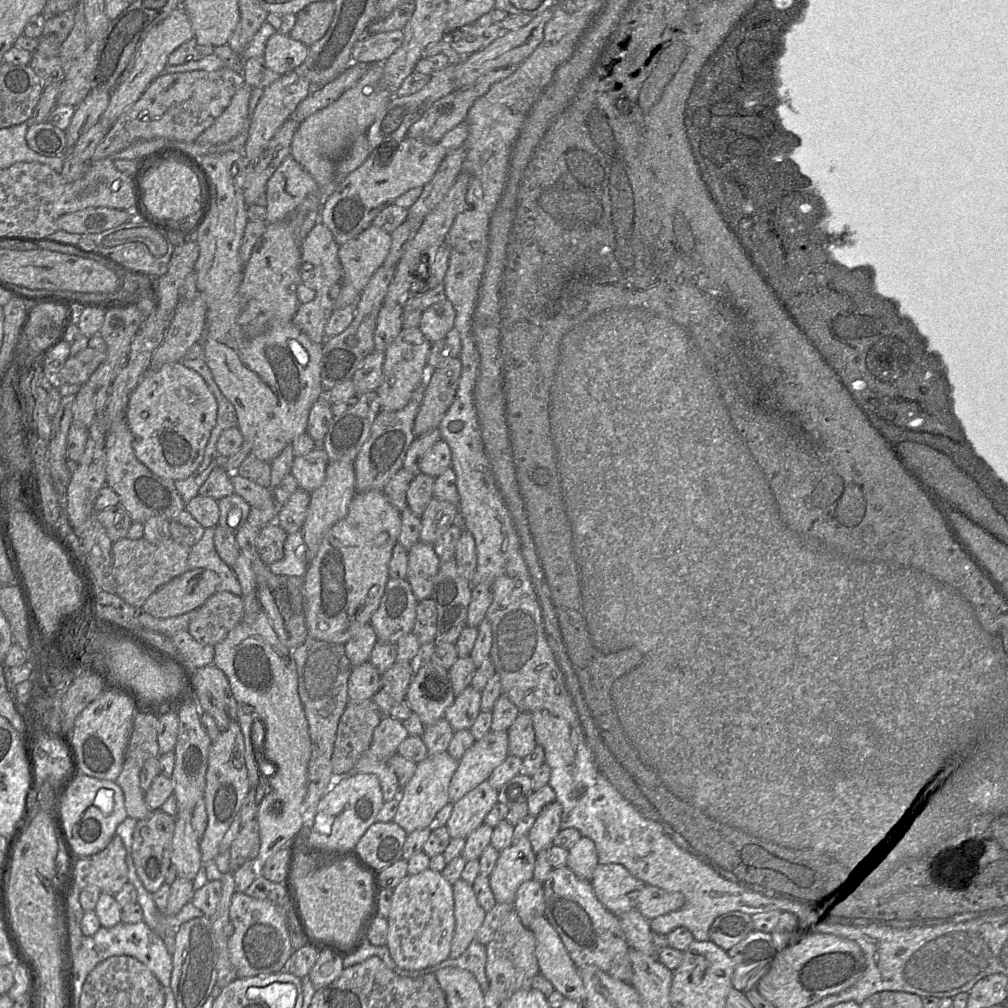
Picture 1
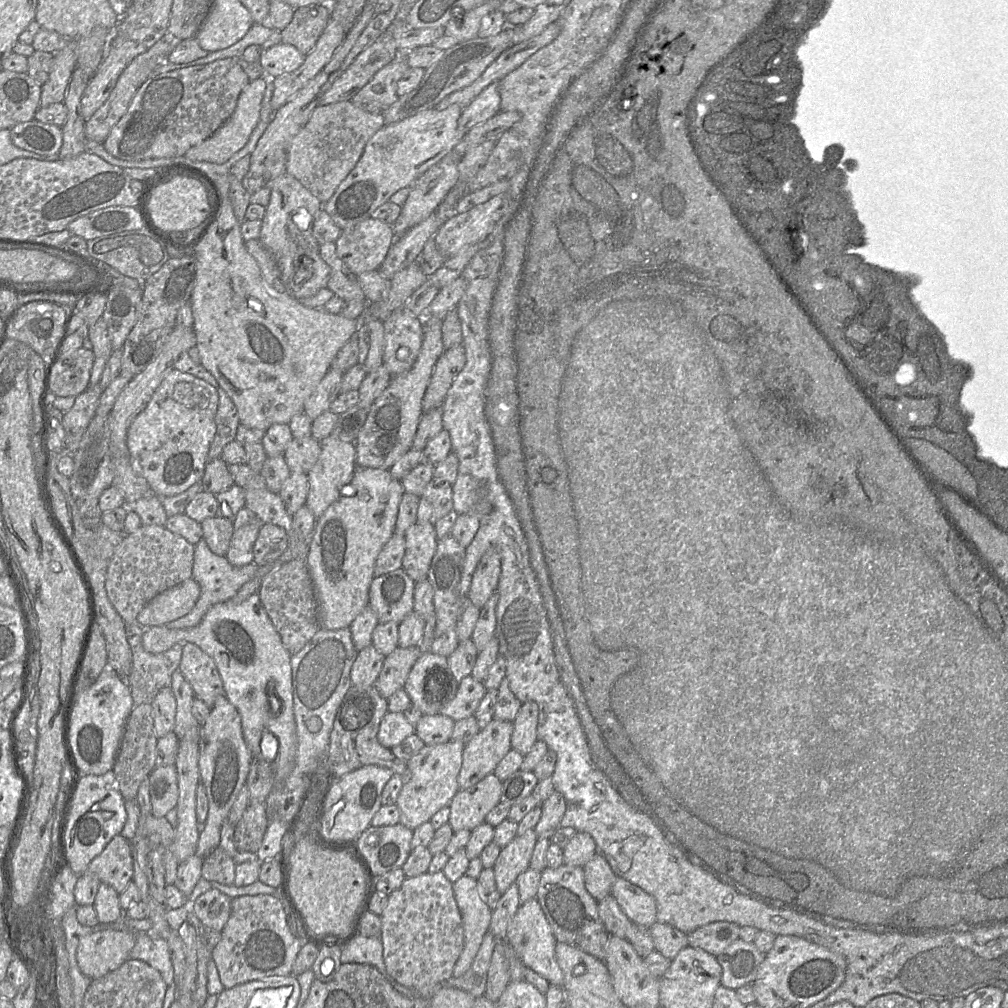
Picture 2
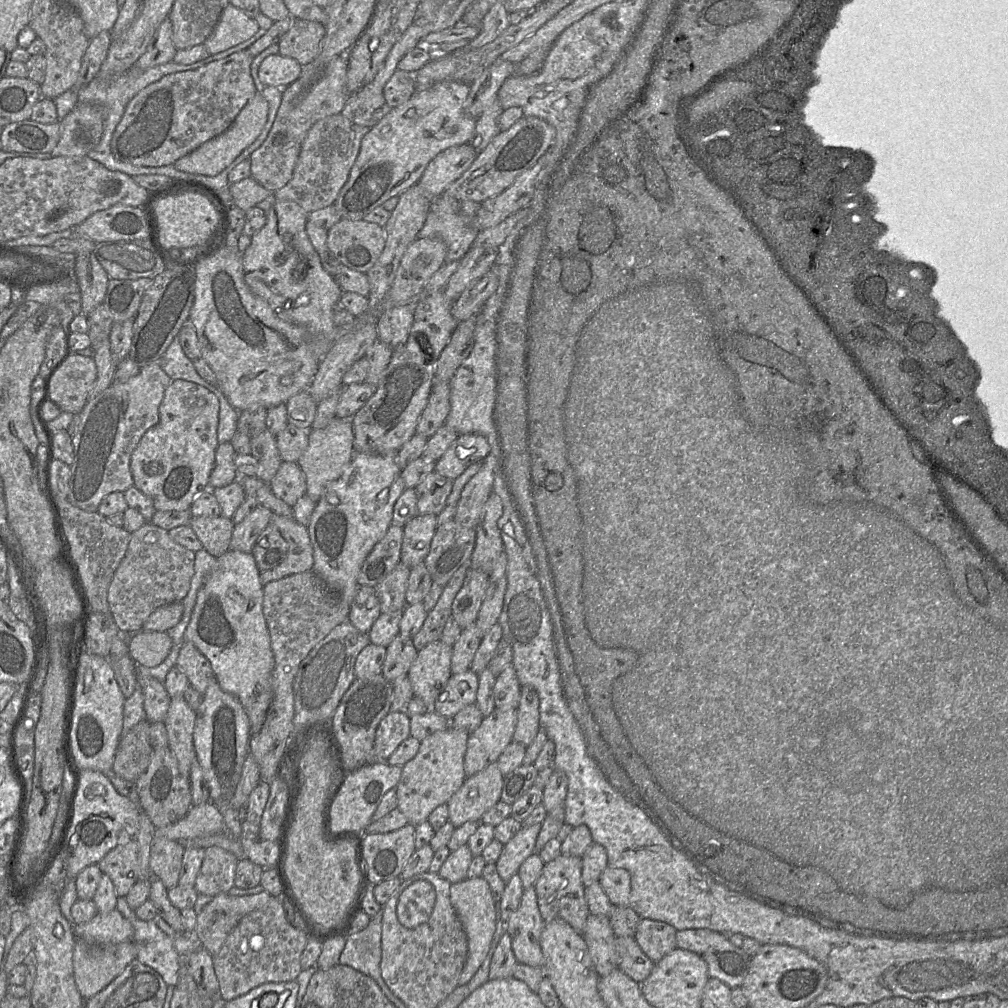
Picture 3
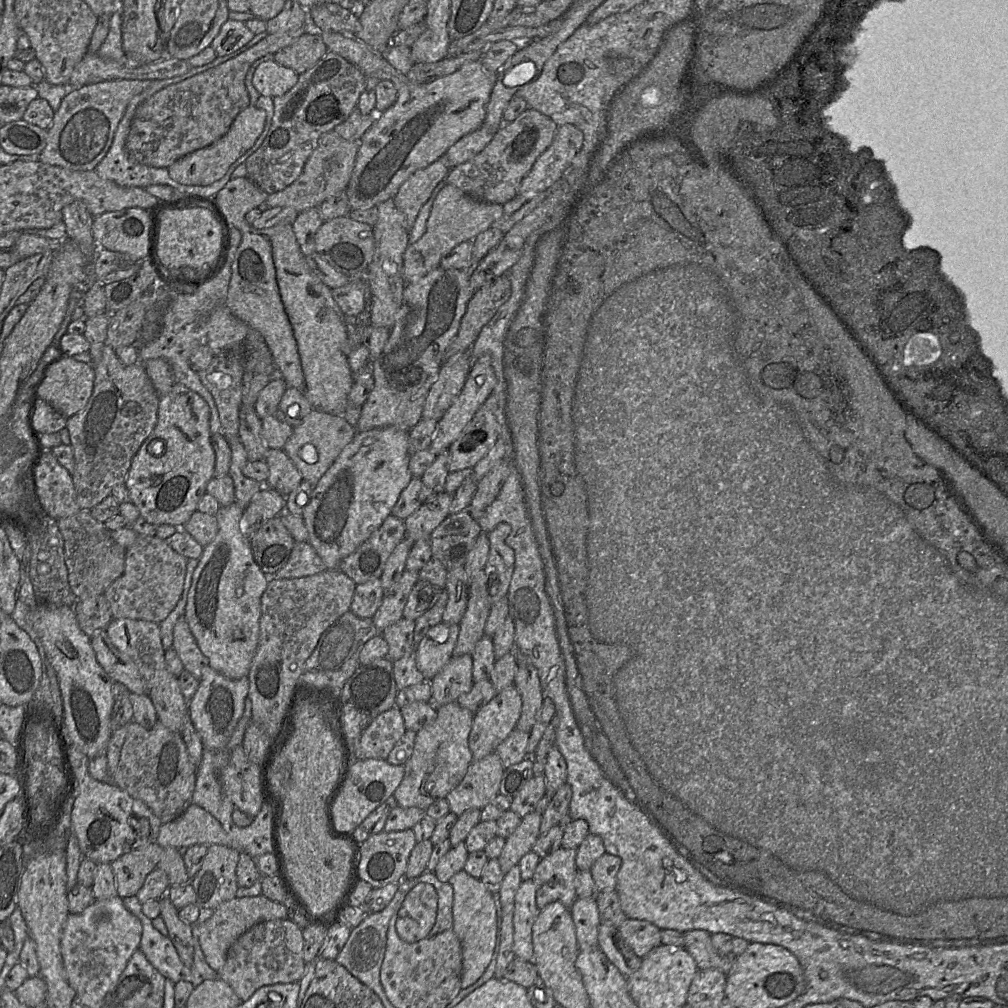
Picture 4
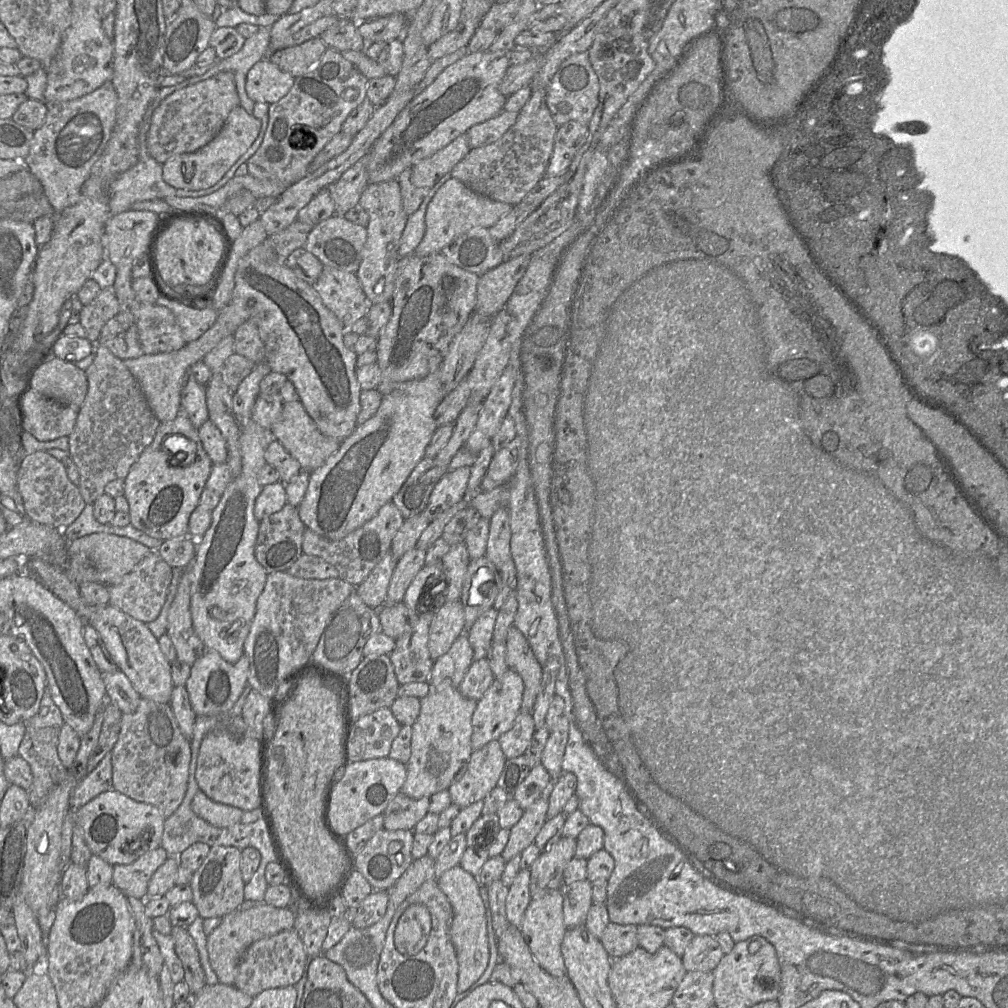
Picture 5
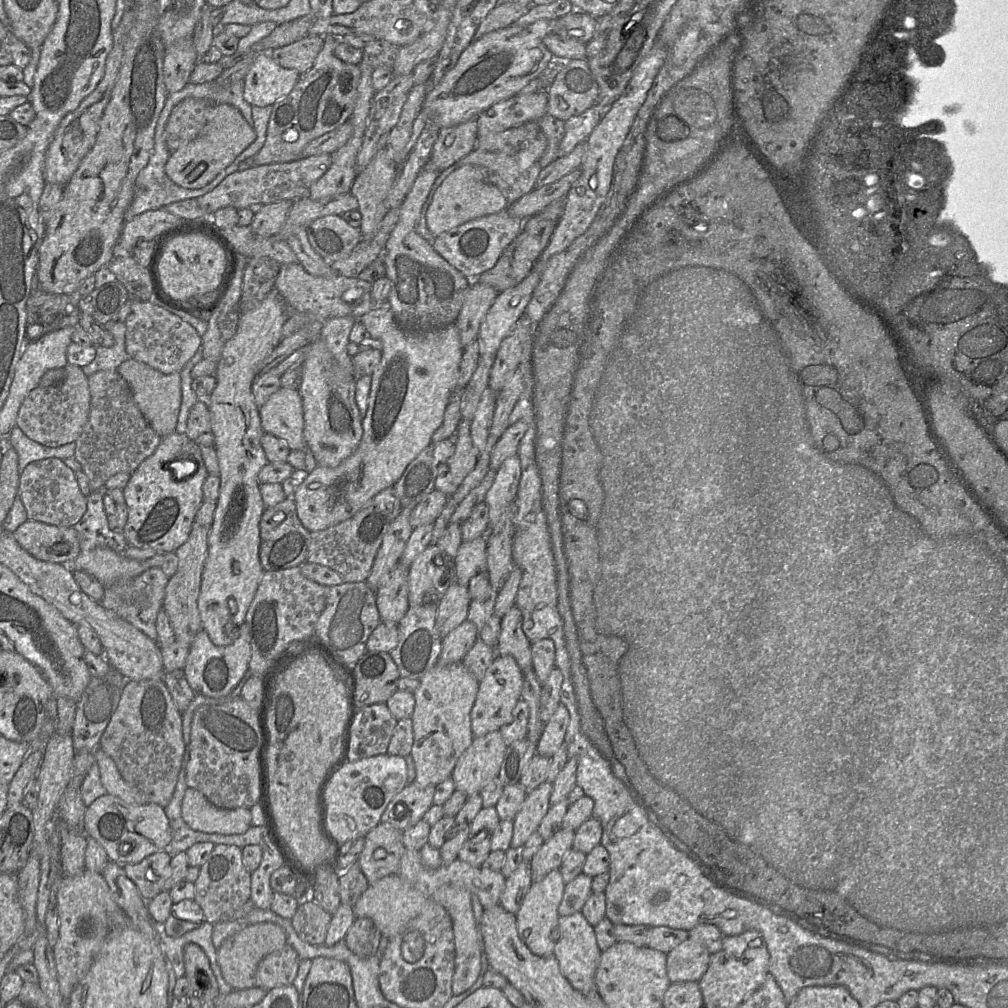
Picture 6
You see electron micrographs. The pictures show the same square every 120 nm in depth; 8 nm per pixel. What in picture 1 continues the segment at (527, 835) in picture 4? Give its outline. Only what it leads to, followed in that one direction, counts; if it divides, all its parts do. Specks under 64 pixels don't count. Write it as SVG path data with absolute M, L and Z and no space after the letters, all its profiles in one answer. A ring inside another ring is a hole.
M528 836L521 837L499 853L489 876L497 903L514 903L519 886L533 879L536 854Z

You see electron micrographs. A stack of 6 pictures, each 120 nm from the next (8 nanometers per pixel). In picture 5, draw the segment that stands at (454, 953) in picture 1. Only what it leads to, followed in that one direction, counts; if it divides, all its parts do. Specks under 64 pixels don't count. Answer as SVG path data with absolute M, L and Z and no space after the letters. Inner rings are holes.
M457 865L440 876L437 880L439 888L447 896L453 909L451 925L451 941L458 961L457 992L465 992L478 981L489 962L489 944L485 907L480 894L480 883L477 877Z

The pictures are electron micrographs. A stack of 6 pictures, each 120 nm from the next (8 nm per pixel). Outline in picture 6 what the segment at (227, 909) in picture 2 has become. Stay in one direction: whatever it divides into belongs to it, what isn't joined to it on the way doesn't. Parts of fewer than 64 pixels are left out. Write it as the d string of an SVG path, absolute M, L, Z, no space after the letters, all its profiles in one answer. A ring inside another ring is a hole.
M262 922L243 928L227 938L217 950L218 963L225 981L233 990L254 987L255 974L259 963L264 957L281 949L286 943L285 931L278 924Z

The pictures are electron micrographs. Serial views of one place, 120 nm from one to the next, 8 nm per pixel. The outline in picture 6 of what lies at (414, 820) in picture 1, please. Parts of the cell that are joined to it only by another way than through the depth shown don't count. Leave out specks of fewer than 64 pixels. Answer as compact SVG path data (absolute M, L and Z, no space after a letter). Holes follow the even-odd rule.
M462 662L450 665L437 663L420 679L420 685L414 692L415 707L411 716L414 732L411 756L416 768L416 784L438 785L452 775L458 759L474 739L470 712L478 688L479 681Z

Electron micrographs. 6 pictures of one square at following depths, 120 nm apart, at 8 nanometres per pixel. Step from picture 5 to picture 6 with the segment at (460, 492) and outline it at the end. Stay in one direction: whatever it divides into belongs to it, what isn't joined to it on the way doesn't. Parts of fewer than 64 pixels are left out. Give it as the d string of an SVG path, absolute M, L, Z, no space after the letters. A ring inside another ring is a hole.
M462 419L453 437L454 453L435 481L435 490L452 496L462 484L465 477L473 470L478 458L478 451L473 445L471 421Z

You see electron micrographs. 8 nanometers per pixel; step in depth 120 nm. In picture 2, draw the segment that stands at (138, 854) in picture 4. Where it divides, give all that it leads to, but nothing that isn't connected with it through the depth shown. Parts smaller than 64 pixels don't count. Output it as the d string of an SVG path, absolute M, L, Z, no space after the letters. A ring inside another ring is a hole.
M118 834L88 865L87 872L122 893L133 876L133 864L129 841Z

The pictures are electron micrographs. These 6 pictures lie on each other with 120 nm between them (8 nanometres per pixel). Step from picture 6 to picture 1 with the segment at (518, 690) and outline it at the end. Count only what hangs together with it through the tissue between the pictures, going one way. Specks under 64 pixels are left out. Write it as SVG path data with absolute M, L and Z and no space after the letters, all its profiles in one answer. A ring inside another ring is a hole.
M490 731L464 753L449 785L449 802L455 803L484 781L509 755L507 731Z

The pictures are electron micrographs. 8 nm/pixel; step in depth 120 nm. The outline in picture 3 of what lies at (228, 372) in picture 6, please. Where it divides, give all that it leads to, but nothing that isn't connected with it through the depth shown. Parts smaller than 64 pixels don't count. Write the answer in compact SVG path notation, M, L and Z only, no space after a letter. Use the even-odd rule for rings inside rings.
M229 549L217 557L215 568L199 589L183 637L184 641L192 642L209 660L219 686L239 700L248 716L251 736L261 730L273 699L272 671L275 660L271 649L269 630L263 614L263 588L260 571L252 553Z

